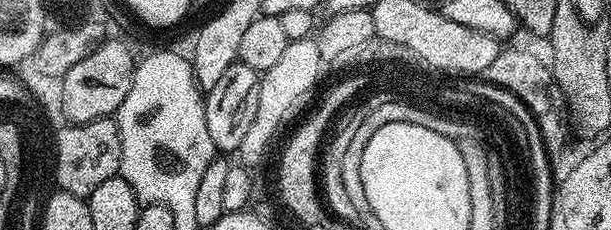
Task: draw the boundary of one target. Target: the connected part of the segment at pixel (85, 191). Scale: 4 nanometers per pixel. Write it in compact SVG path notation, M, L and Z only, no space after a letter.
M113 117L95 119L91 123L82 125L65 123L56 130L56 133L52 176L57 179L56 188L60 192L87 199L91 191L95 191L95 187L101 186L106 179L120 174L123 143L119 127Z

